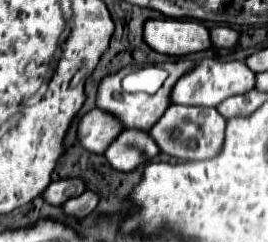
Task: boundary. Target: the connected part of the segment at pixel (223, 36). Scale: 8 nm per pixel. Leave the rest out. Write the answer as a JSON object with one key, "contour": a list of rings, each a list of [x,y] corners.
{"contour":[[[214,27],[214,29],[210,29],[210,35],[212,35],[212,43],[216,47],[234,47],[240,37],[240,33],[230,27]]]}

